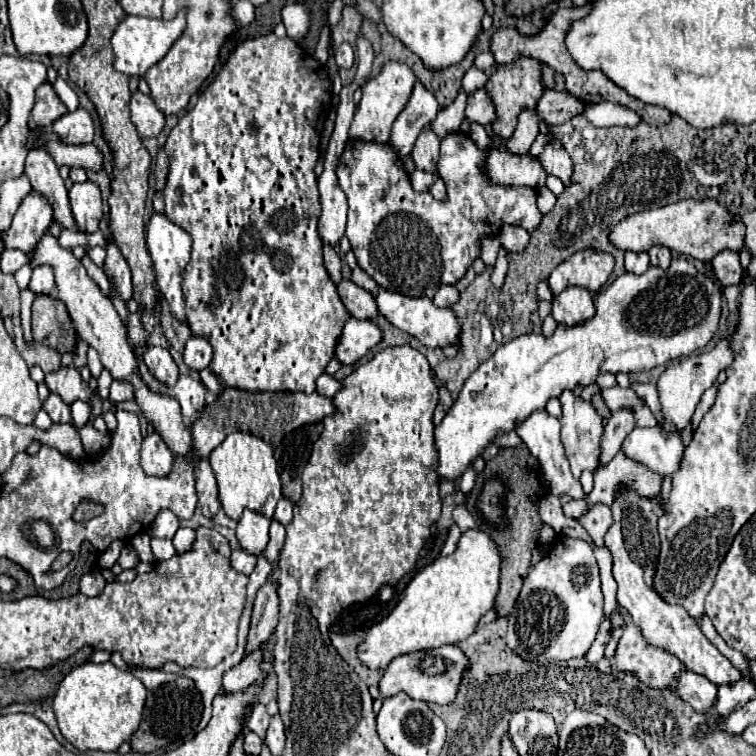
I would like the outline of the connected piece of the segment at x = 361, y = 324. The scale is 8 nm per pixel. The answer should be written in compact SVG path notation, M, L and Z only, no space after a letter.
M348 318L346 326L338 338L334 358L340 364L354 364L358 362L372 346L376 346L382 338L380 328L370 320L356 320Z

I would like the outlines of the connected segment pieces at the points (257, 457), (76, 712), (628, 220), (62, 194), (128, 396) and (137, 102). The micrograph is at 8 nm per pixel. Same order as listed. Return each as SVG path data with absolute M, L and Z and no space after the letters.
M234 432L226 436L226 440L212 450L208 460L218 482L218 498L226 516L238 522L244 508L260 512L266 518L274 514L274 506L282 498L282 486L274 452L268 442L246 432Z
M86 662L74 668L58 686L54 714L62 736L78 750L112 752L138 730L146 702L144 684L128 670L118 670L112 662Z
M680 200L676 204L666 204L662 208L644 210L632 216L626 216L610 232L610 240L620 250L650 250L650 246L666 246L684 256L692 256L702 262L710 262L718 252L732 250L740 252L744 246L744 224L734 218L722 204L716 200Z
M40 140L40 144L36 148L30 148L30 152L26 156L24 174L28 176L32 188L48 198L48 202L54 208L56 222L62 224L64 228L78 230L78 226L74 226L74 218L70 214L68 190L64 186L64 180L60 178L54 158L46 152L44 140Z
M114 380L110 386L110 396L112 402L126 402L126 400L134 400L134 386L126 380Z
M138 90L138 92L134 92L130 106L132 106L134 126L142 138L158 136L162 132L164 114L158 110L156 102L150 96L146 96Z

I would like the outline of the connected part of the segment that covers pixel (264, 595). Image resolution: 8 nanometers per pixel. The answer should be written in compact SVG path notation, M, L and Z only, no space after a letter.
M266 580L266 584L258 590L254 612L252 612L252 624L246 644L246 654L252 650L258 650L262 642L268 642L276 630L278 624L278 586L276 582Z

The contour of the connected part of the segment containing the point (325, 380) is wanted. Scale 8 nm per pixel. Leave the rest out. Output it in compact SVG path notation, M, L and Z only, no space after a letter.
M322 374L316 380L316 392L320 396L326 396L326 398L332 398L338 392L338 386L340 386L340 382L334 376L328 376L328 374Z

